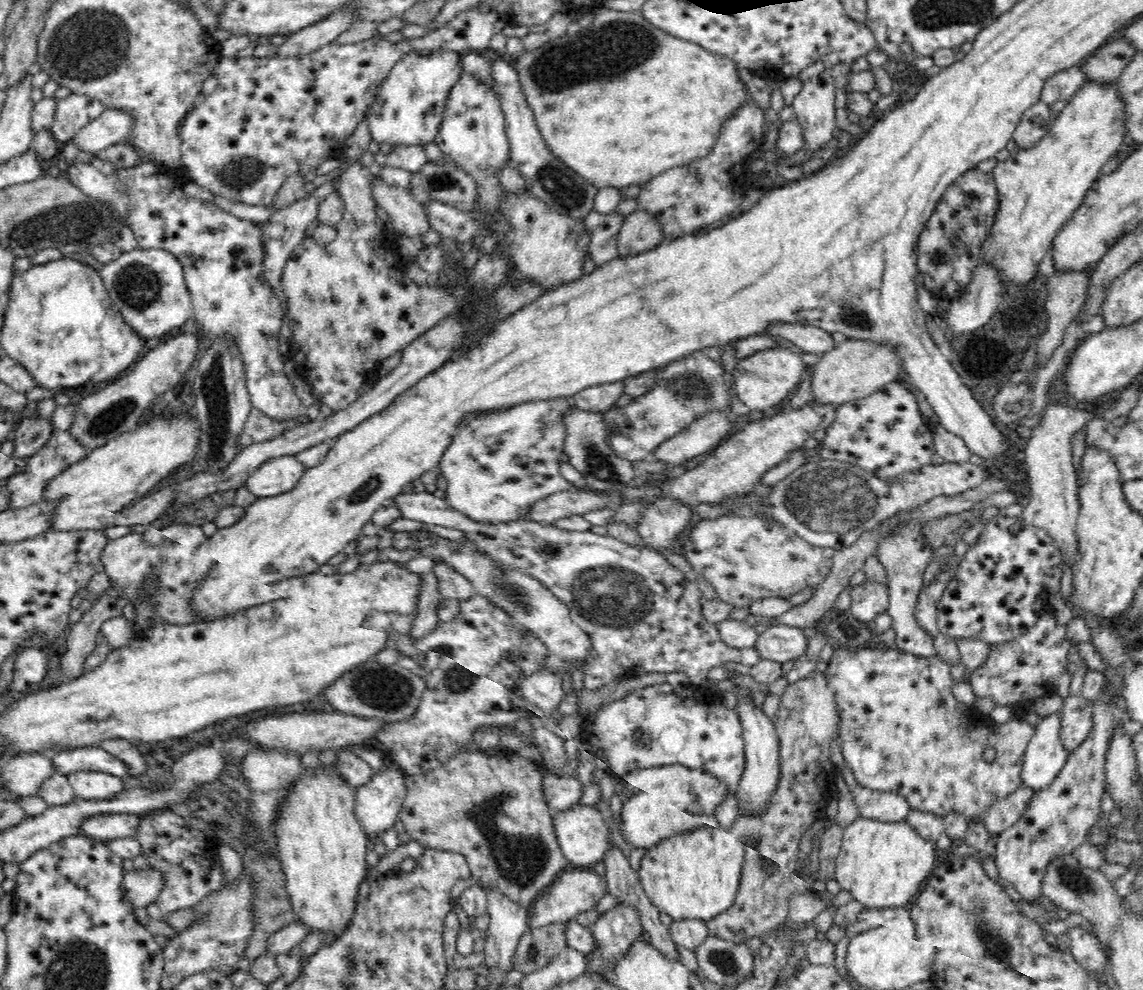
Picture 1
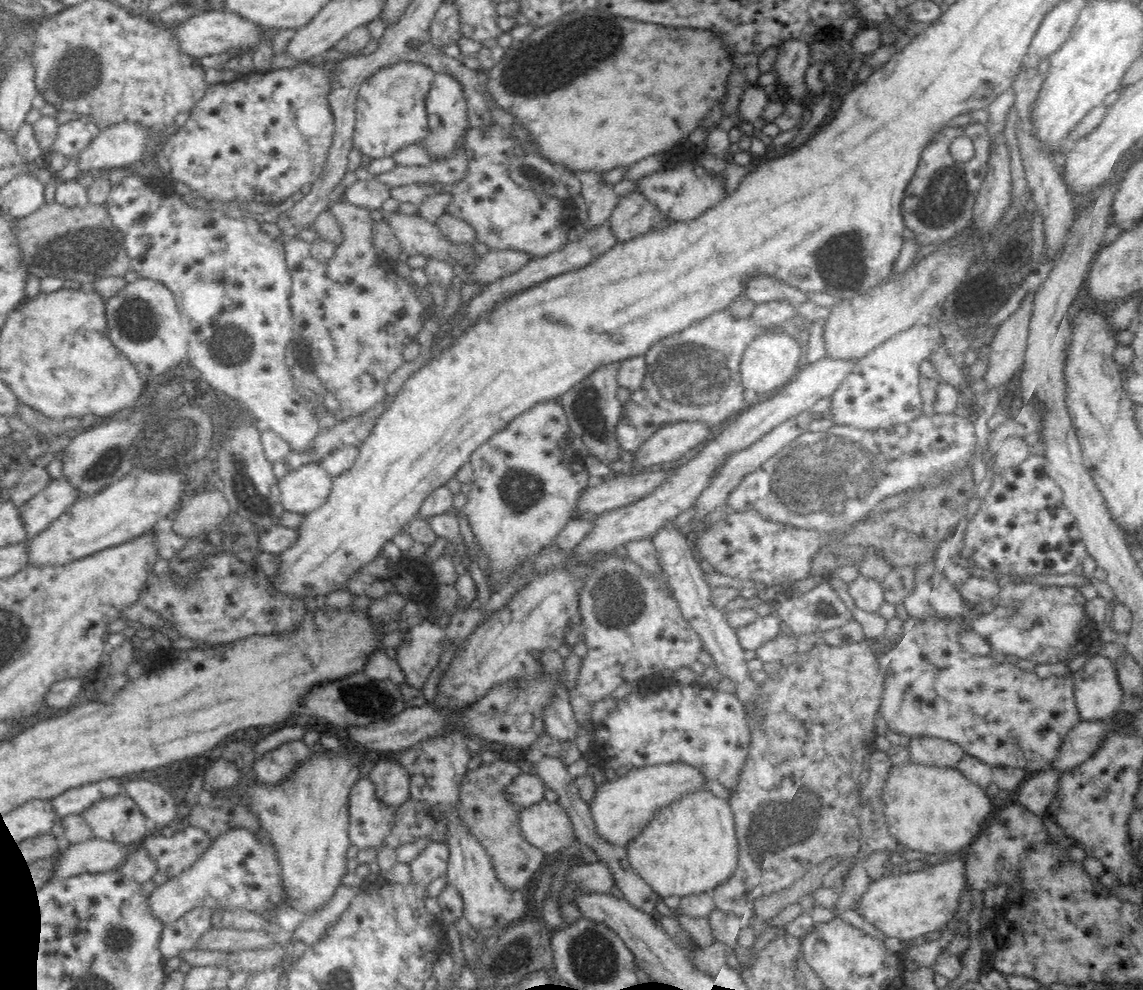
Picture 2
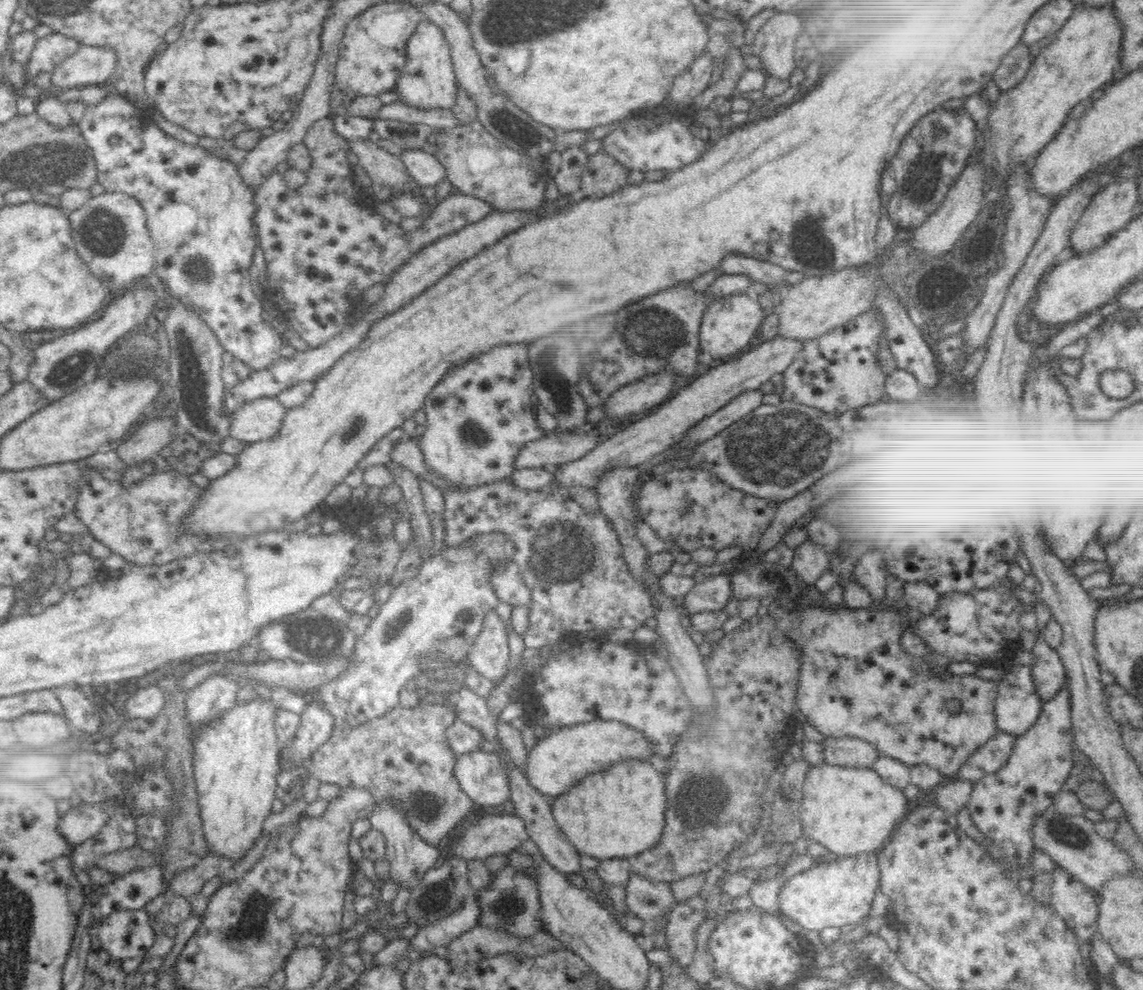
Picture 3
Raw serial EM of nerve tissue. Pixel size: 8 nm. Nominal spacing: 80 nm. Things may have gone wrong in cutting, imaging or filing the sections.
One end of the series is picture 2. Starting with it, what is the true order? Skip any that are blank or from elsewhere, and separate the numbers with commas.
2, 3, 1

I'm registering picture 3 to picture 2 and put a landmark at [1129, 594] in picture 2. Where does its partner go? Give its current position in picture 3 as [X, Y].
[1063, 608]

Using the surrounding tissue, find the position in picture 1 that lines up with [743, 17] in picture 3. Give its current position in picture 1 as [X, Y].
[789, 77]

